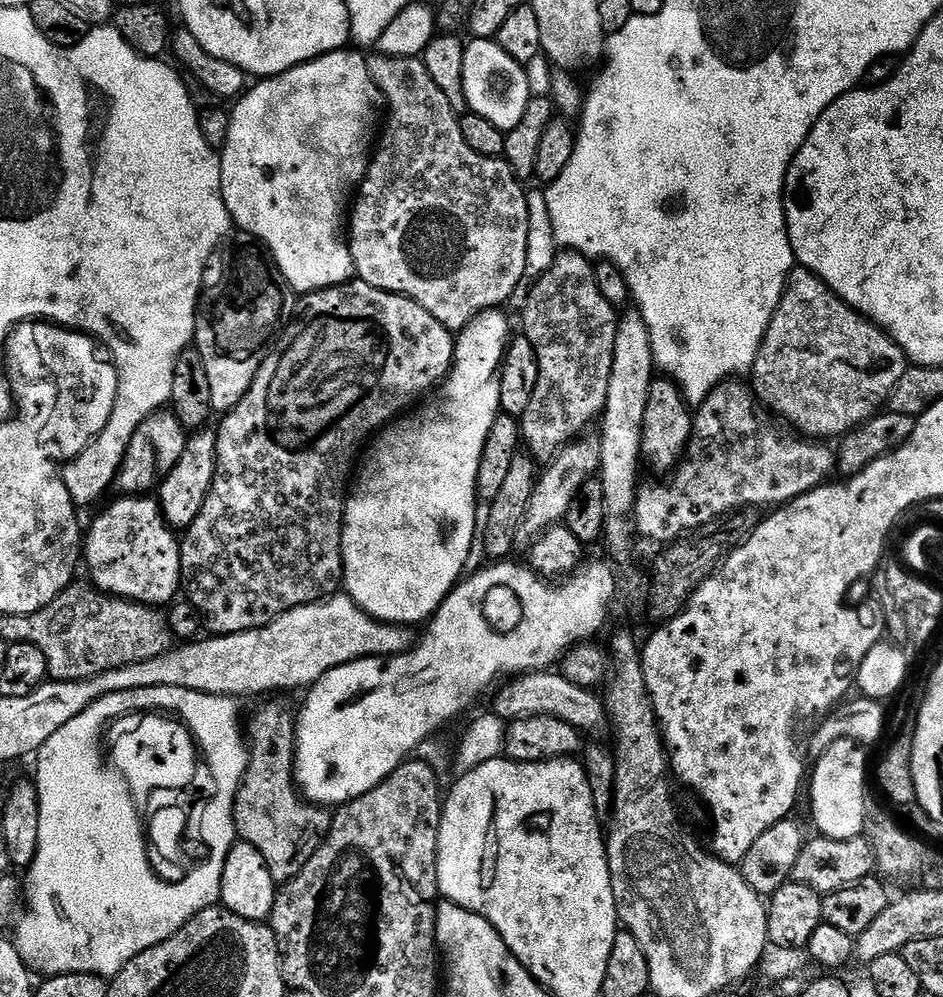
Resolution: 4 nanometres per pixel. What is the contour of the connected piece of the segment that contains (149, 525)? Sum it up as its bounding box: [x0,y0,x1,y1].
[82,494,182,609]

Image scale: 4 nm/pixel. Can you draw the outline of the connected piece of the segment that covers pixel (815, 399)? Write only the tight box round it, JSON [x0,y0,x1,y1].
[750,270,910,442]

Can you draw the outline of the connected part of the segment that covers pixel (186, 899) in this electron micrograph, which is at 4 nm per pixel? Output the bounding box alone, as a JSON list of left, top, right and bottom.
[14,688,249,978]

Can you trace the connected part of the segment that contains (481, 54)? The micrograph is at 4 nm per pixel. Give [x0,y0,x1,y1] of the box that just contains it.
[462,39,534,134]

